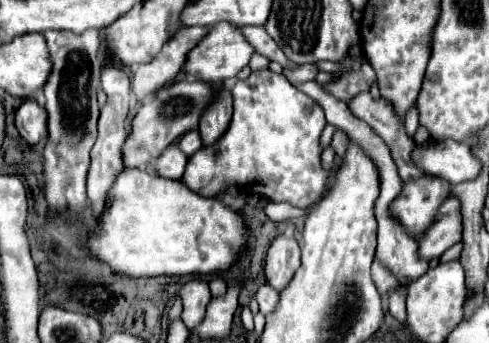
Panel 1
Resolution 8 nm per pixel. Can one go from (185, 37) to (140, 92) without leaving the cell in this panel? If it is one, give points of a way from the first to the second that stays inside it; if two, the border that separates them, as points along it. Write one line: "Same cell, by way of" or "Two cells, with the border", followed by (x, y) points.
Same cell, by way of (172, 68)

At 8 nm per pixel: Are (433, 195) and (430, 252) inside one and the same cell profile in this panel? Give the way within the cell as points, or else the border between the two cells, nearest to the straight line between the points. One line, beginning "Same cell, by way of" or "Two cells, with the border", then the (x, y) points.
Two cells, with the border (417, 241), (434, 224), (442, 204), (452, 194)

